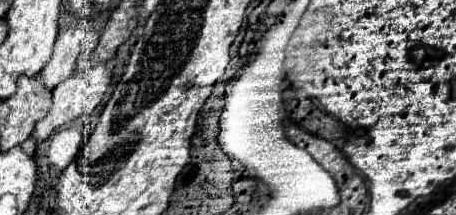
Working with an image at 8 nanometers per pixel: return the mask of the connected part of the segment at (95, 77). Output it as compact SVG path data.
M100 63L100 65L90 67L90 69L84 71L84 73L78 73L78 71L76 71L70 79L62 81L62 83L52 91L52 107L50 107L48 115L46 115L42 121L36 123L36 129L34 129L36 141L38 141L38 143L44 141L44 139L50 137L58 127L70 123L70 121L74 121L74 119L78 119L78 117L82 117L82 115L86 115L86 113L92 113L92 111L96 109L96 105L102 101L106 89L108 89L108 85L110 85L110 79L112 79L112 69L110 69L108 65L104 65L104 63Z

